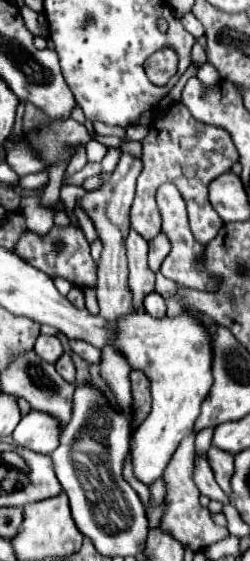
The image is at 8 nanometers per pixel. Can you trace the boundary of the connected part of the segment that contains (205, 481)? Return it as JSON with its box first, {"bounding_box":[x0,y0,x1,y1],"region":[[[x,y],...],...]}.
{"bounding_box":[194,458,230,506],"region":[[[196,458],[194,480],[196,480],[196,484],[198,484],[200,494],[204,494],[206,498],[210,498],[210,500],[218,500],[218,502],[220,502],[220,504],[224,504],[224,506],[230,502],[230,500],[228,500],[228,496],[222,492],[222,488],[216,484],[214,474],[210,472],[210,466],[208,466],[206,458],[202,458],[202,460],[198,460],[198,458]]]}

